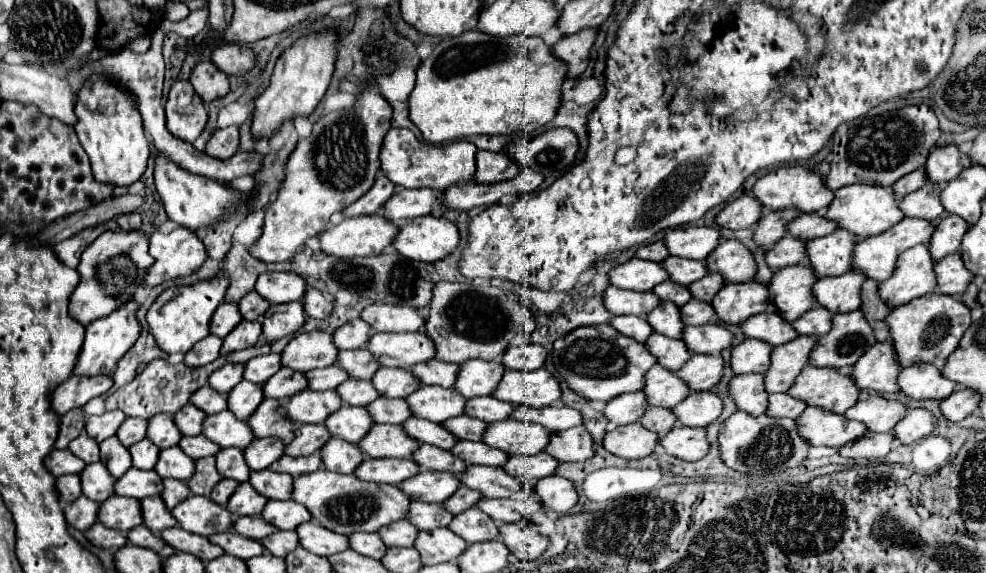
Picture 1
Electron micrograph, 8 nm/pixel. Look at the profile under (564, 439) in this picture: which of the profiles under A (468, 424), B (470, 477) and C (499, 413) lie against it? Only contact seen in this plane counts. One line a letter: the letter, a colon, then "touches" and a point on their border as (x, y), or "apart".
A: apart
B: apart
C: apart

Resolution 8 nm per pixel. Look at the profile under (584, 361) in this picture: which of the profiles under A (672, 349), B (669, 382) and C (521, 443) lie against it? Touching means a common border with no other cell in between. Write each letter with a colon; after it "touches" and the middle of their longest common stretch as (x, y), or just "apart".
A: touches (651, 353)
B: touches (646, 373)
C: apart

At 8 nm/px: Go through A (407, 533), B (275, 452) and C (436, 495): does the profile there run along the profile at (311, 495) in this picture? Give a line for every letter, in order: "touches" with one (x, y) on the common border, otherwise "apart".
A: touches (391, 522)
B: apart
C: touches (404, 493)

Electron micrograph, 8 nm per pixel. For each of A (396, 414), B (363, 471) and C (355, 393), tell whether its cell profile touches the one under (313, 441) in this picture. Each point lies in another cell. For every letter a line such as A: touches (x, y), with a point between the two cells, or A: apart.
A: apart
B: apart
C: apart

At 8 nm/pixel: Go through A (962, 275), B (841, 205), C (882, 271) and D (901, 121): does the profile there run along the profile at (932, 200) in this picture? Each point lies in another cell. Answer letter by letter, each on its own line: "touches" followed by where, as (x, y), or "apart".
A: apart
B: touches (899, 209)
C: touches (918, 218)
D: apart

